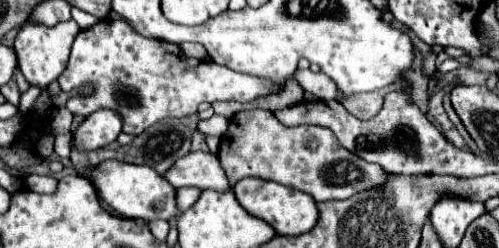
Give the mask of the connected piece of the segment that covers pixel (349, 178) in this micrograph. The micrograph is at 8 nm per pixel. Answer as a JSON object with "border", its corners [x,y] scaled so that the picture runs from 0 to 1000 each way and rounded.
{"border":[[[531,440],[479,448],[459,488],[459,520],[439,577],[439,657],[451,681],[463,754],[499,706],[591,754],[619,778],[631,810],[699,802],[719,770],[772,746],[780,714],[760,665],[735,657],[683,593],[675,552],[667,552],[667,528],[635,504],[571,512]]]}

